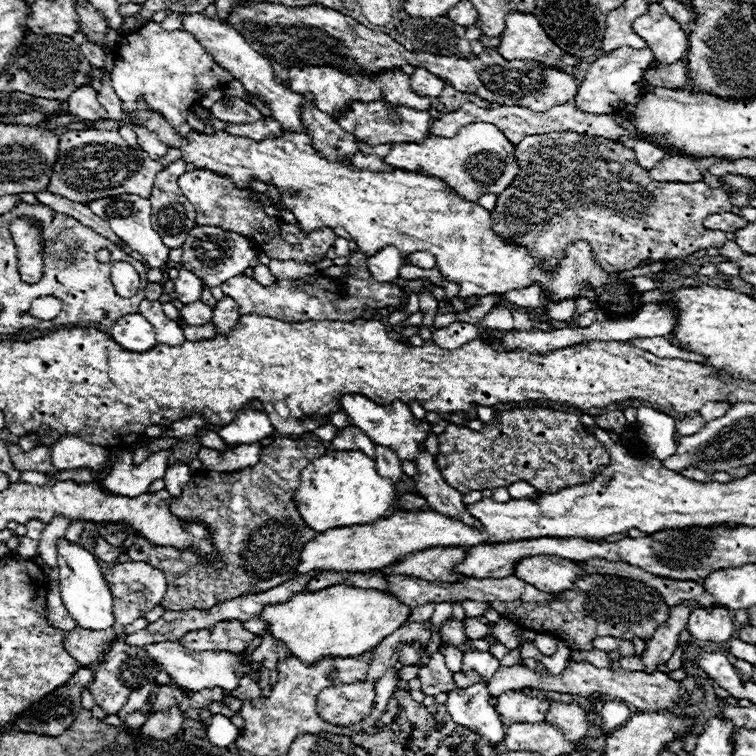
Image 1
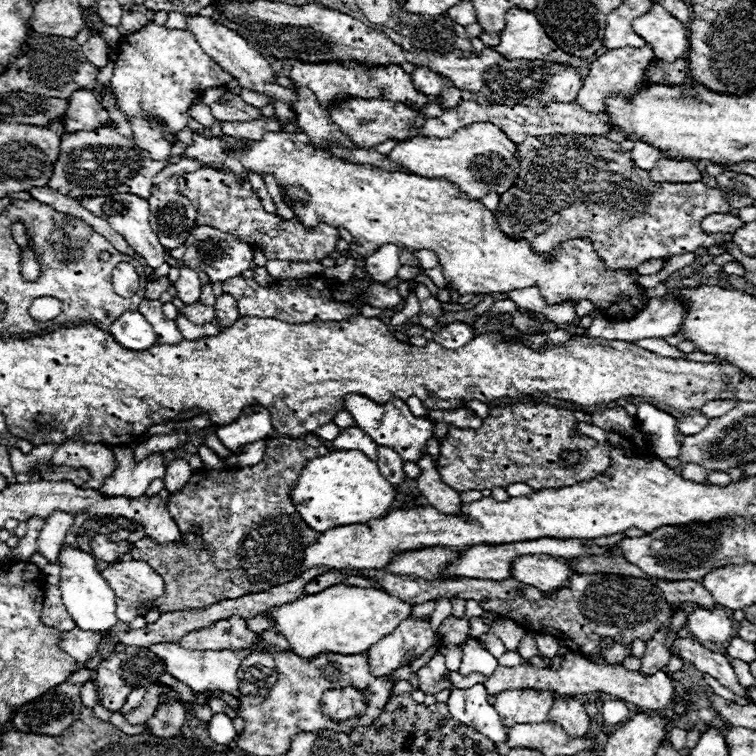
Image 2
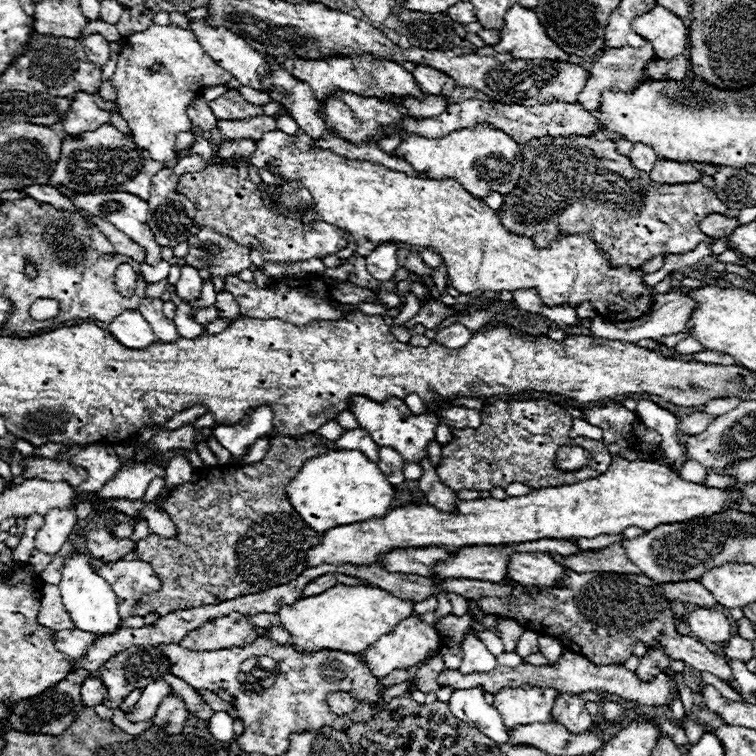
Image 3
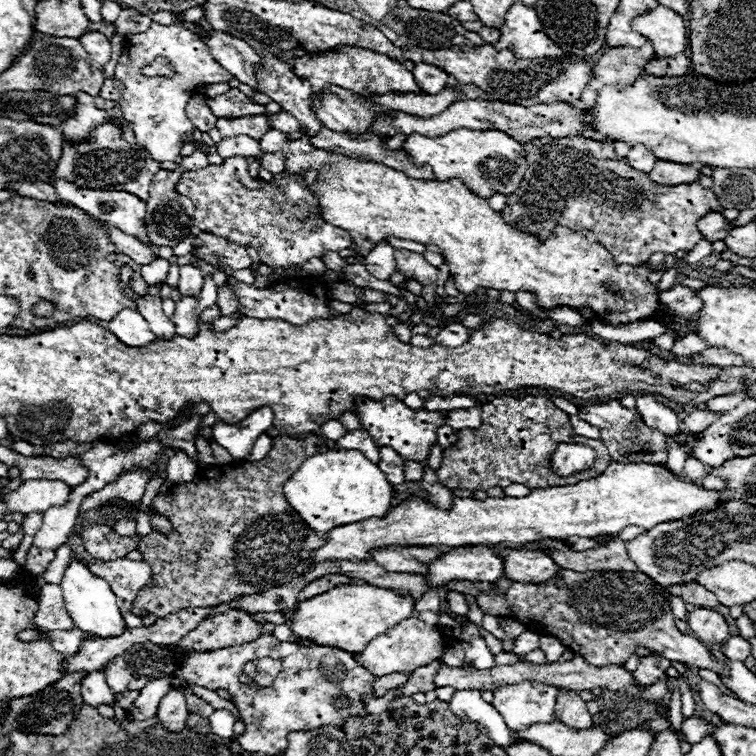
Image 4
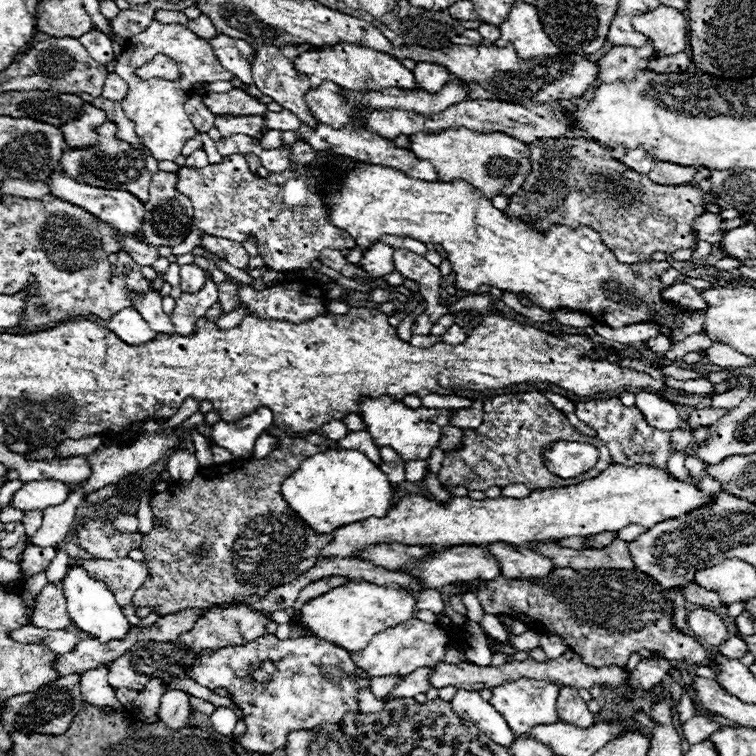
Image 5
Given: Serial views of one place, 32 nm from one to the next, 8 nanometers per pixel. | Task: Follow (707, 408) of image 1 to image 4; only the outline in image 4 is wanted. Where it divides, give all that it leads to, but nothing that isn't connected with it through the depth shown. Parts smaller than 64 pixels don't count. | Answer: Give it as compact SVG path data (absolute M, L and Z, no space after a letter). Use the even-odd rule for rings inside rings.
M744 390L728 394L728 396L716 396L716 398L708 400L708 410L712 410L712 412L728 412L728 410L736 408L744 398L746 398Z

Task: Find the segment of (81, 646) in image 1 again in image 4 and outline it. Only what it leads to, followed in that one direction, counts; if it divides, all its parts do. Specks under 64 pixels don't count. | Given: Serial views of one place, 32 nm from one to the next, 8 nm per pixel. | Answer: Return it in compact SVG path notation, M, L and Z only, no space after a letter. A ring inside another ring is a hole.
M74 628L74 630L50 630L50 632L46 632L46 638L50 640L50 644L56 652L74 654L74 652L78 652L82 640L86 640L90 636L86 636L86 632Z

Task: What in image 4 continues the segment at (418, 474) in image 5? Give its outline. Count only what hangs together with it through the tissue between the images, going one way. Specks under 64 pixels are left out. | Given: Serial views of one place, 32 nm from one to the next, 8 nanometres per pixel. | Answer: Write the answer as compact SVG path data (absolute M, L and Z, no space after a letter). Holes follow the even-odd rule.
M406 462L404 474L406 474L406 480L410 480L410 482L420 480L424 474L424 462Z

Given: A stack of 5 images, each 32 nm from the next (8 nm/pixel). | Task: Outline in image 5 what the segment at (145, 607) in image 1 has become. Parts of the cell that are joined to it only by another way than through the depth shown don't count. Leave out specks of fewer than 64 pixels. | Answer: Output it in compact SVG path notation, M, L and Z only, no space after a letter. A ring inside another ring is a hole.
M74 558L72 566L80 566L86 572L90 572L92 578L104 582L108 590L116 596L118 604L122 608L132 602L134 592L144 584L148 570L144 562L134 562L130 558L114 558L114 560L102 560L102 558Z

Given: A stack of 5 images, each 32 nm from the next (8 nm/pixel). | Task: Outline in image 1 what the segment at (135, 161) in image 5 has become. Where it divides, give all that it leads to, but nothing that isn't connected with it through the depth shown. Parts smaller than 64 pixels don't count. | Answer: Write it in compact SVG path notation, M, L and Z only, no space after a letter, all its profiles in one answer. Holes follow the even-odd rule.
M66 130L60 134L58 160L50 178L48 190L60 194L72 202L90 202L98 196L136 194L142 198L150 196L154 176L164 166L148 156L140 148L132 148L116 130Z

